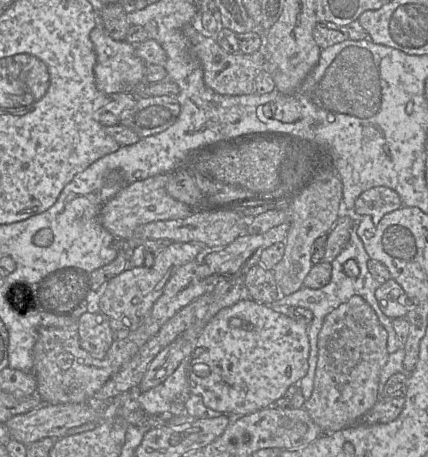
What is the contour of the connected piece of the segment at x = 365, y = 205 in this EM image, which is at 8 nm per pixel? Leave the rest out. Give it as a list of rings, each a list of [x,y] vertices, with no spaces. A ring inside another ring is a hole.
[[[378,186],[364,191],[358,196],[353,207],[353,214],[381,218],[402,206],[397,192],[386,186]]]

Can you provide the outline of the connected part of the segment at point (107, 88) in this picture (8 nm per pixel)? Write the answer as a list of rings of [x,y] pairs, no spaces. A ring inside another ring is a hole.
[[[97,23],[90,32],[96,53],[95,84],[106,95],[135,92],[144,82],[145,62],[136,55],[135,45],[112,39]]]

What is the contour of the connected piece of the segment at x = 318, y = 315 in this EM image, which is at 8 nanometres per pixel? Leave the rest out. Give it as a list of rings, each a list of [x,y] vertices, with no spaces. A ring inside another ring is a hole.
[[[355,229],[351,231],[350,239],[346,247],[340,252],[340,254],[333,260],[332,274],[330,282],[320,289],[311,289],[302,286],[298,291],[293,294],[280,297],[277,301],[279,305],[297,306],[309,309],[312,312],[313,319],[311,325],[307,329],[310,353],[308,358],[308,371],[307,374],[299,381],[299,388],[302,391],[302,395],[306,400],[311,397],[314,388],[314,377],[317,367],[318,359],[318,335],[321,330],[325,317],[341,304],[349,301],[353,296],[360,296],[363,298],[370,307],[374,310],[381,325],[387,332],[387,350],[388,354],[394,353],[399,349],[397,336],[393,328],[393,321],[385,316],[379,308],[378,302],[375,297],[375,291],[379,287],[378,281],[372,276],[368,269],[369,256],[363,246],[362,241],[357,235]]]

